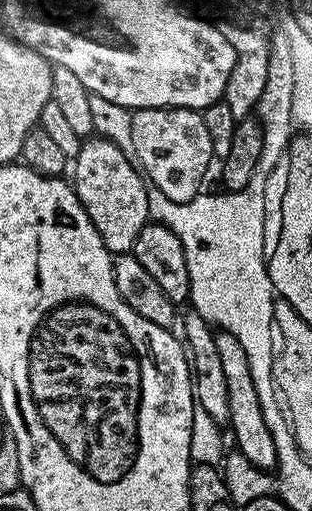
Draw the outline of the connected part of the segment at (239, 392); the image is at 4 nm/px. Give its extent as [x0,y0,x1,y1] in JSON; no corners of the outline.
[216,333,278,472]

